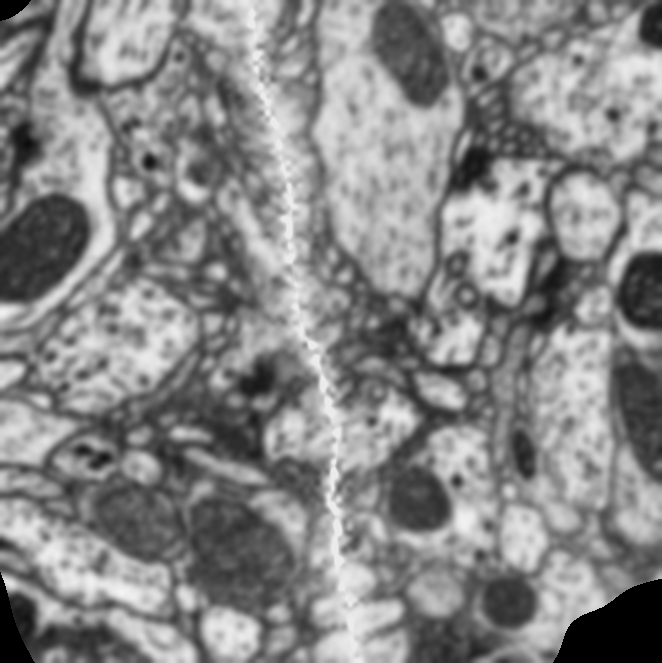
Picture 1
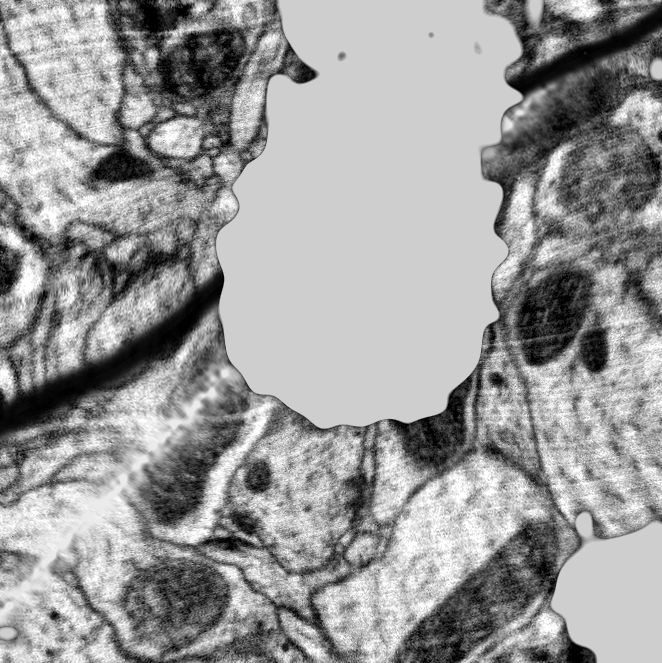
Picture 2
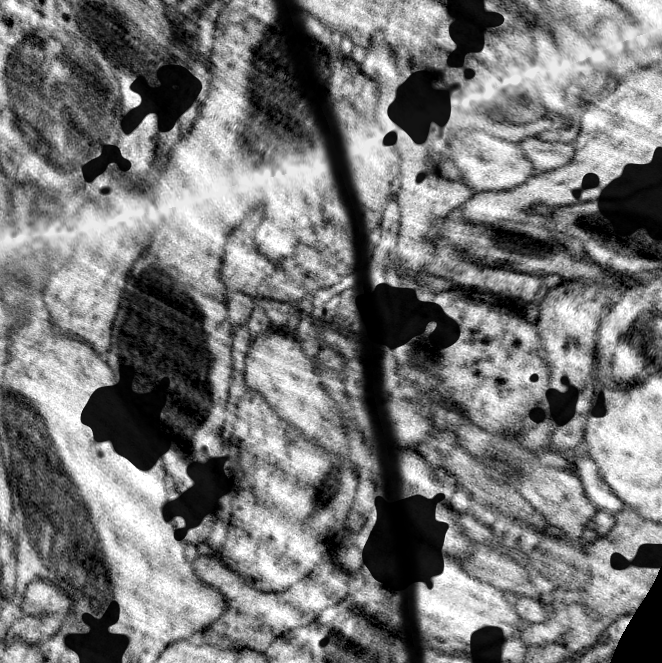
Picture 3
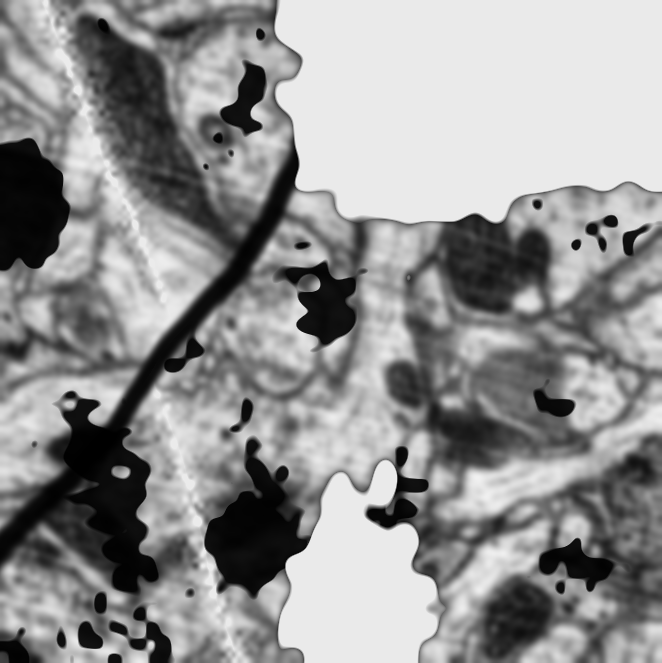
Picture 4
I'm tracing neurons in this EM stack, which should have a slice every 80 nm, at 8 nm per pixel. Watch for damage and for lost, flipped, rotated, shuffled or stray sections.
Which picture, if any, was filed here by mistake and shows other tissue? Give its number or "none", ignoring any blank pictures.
1

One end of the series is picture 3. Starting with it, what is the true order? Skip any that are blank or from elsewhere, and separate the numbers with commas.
3, 2, 4

